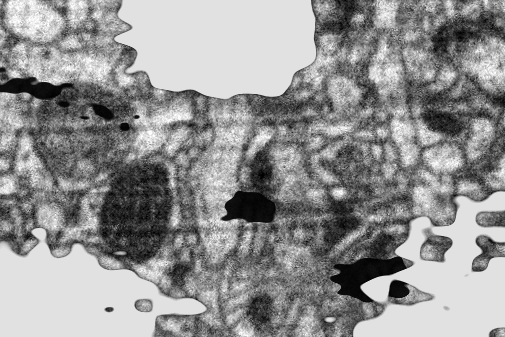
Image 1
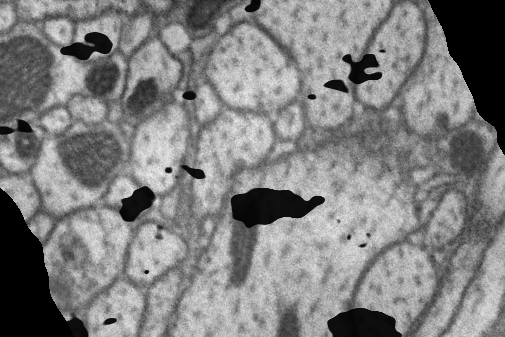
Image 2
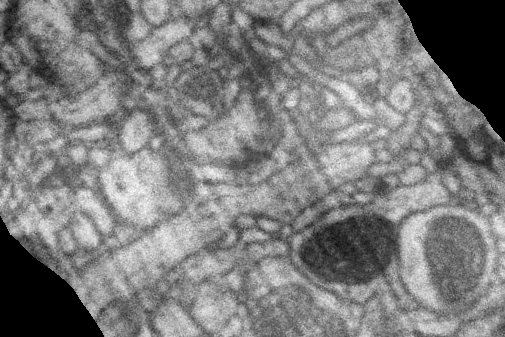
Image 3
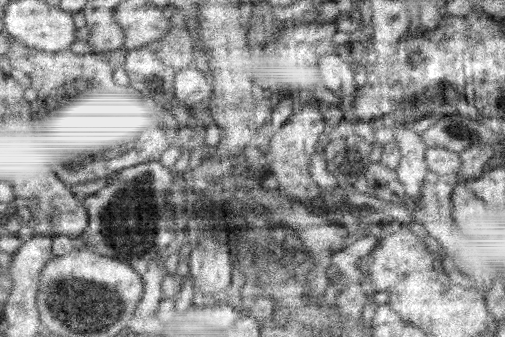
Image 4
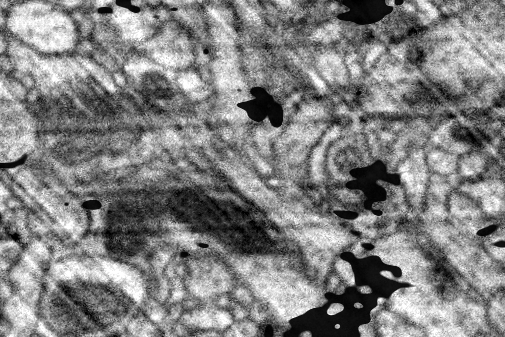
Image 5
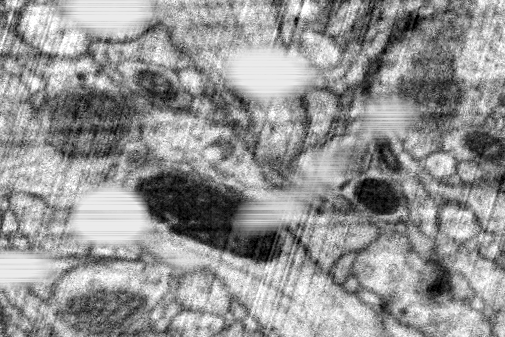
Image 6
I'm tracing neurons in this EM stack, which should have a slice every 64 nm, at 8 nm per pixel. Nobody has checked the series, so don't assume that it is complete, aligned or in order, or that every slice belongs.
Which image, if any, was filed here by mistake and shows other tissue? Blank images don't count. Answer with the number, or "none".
2

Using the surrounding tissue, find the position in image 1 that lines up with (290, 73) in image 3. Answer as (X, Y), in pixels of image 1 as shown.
(319, 247)

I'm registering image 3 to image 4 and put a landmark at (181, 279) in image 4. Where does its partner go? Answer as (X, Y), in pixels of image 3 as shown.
(384, 179)

